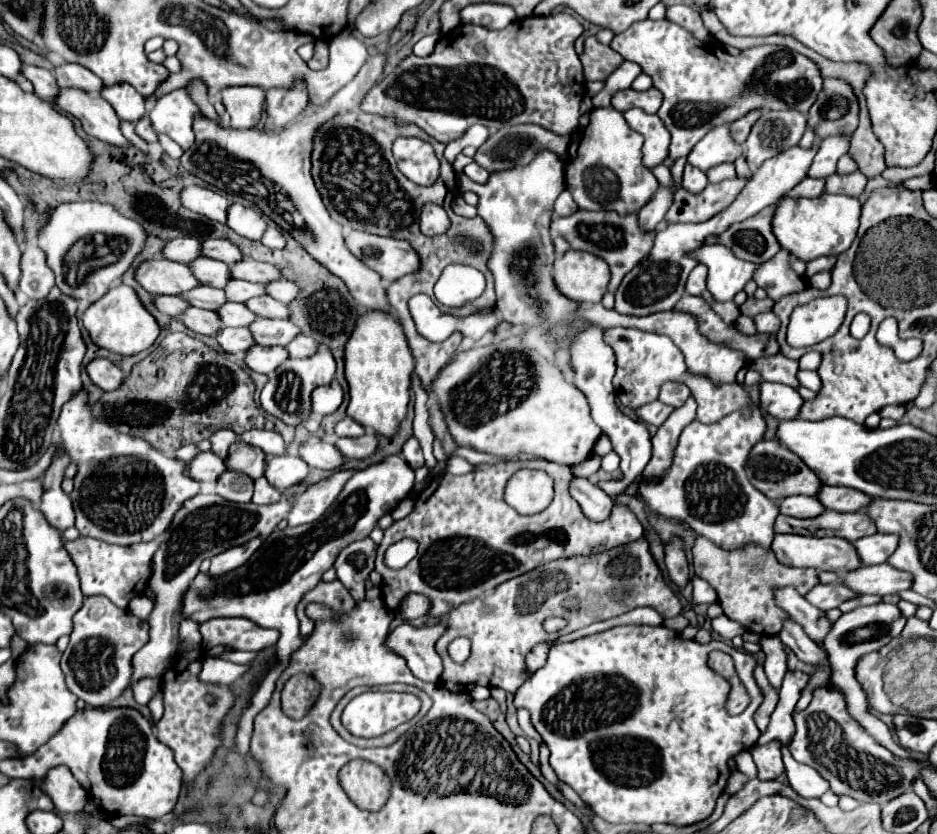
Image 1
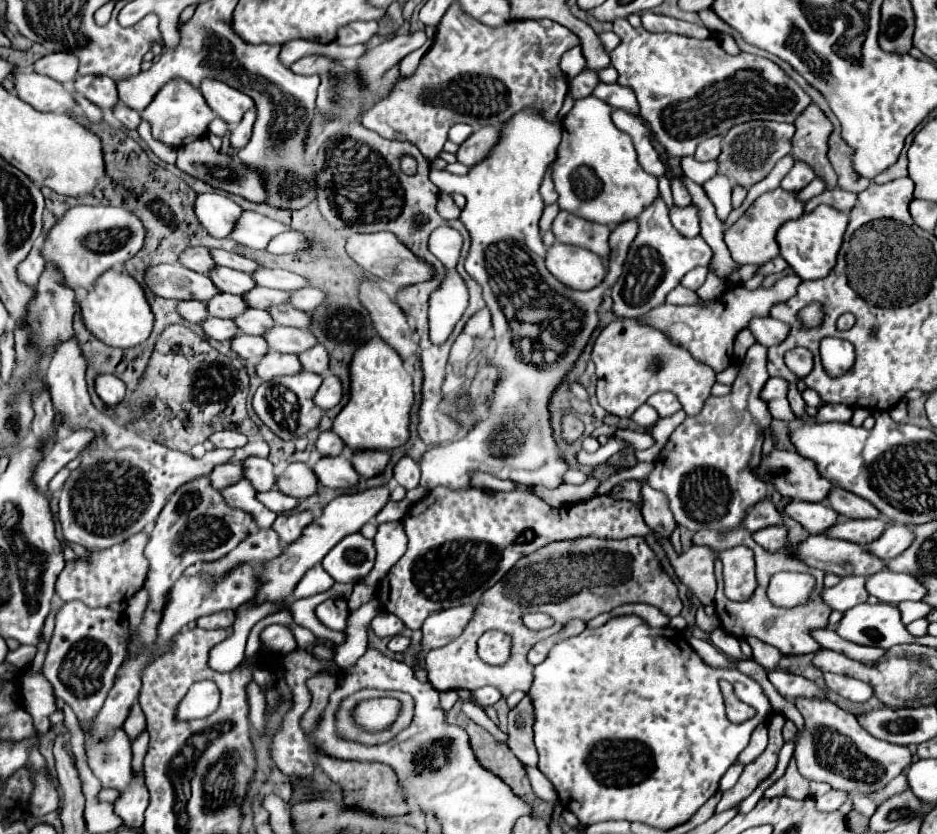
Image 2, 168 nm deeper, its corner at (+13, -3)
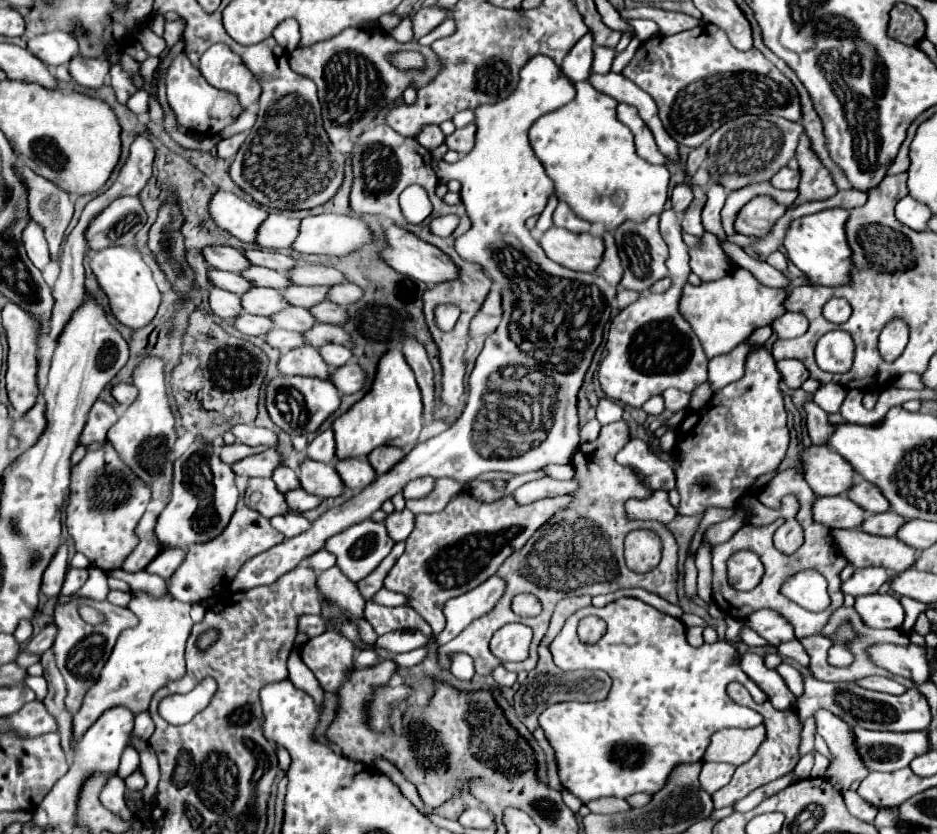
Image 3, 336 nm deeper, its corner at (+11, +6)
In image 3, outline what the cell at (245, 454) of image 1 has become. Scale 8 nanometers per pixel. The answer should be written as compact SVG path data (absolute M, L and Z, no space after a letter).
M281 466L277 468L277 472L273 474L273 482L277 484L277 488L281 492L289 492L293 488L301 488L301 482L299 482L299 476L295 470L287 468L287 466Z

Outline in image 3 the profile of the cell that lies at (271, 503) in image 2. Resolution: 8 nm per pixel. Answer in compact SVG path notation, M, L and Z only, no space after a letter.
M303 488L293 490L293 492L285 492L285 496L287 496L287 504L293 512L307 512L307 510L313 510L321 504L321 498L305 492Z

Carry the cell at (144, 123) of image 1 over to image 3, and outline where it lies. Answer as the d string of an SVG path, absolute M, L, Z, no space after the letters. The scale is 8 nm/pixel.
M115 64L115 66L111 68L109 76L111 76L111 86L113 86L113 90L115 90L117 100L119 100L121 104L125 104L125 102L137 92L137 86L135 86L135 82L133 82L133 74L127 72L127 70L123 70L121 64Z

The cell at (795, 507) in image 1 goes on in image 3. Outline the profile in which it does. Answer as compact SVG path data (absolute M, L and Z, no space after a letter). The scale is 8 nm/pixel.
M831 496L813 504L813 516L829 528L861 528L865 510L845 496Z

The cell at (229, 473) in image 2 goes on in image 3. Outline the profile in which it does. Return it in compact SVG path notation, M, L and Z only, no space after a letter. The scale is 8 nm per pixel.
M269 448L269 450L261 452L261 454L243 458L241 462L233 464L231 468L233 468L235 474L243 474L247 478L253 478L253 476L257 476L257 478L271 478L275 468L279 468L281 464L283 464L281 452L275 450L275 448Z

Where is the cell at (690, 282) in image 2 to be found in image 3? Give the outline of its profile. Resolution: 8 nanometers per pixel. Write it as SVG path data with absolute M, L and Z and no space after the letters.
M708 232L701 236L701 246L689 250L689 256L691 256L691 262L689 262L691 270L703 282L717 280L731 270L727 256L721 252L716 236Z

